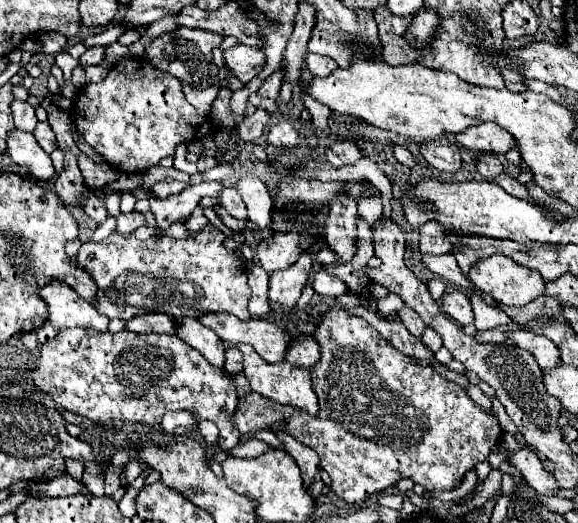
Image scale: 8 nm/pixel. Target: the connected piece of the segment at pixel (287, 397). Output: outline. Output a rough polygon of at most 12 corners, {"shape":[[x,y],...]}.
{"shape":[[239,345],[253,391],[317,415],[309,371]]}

